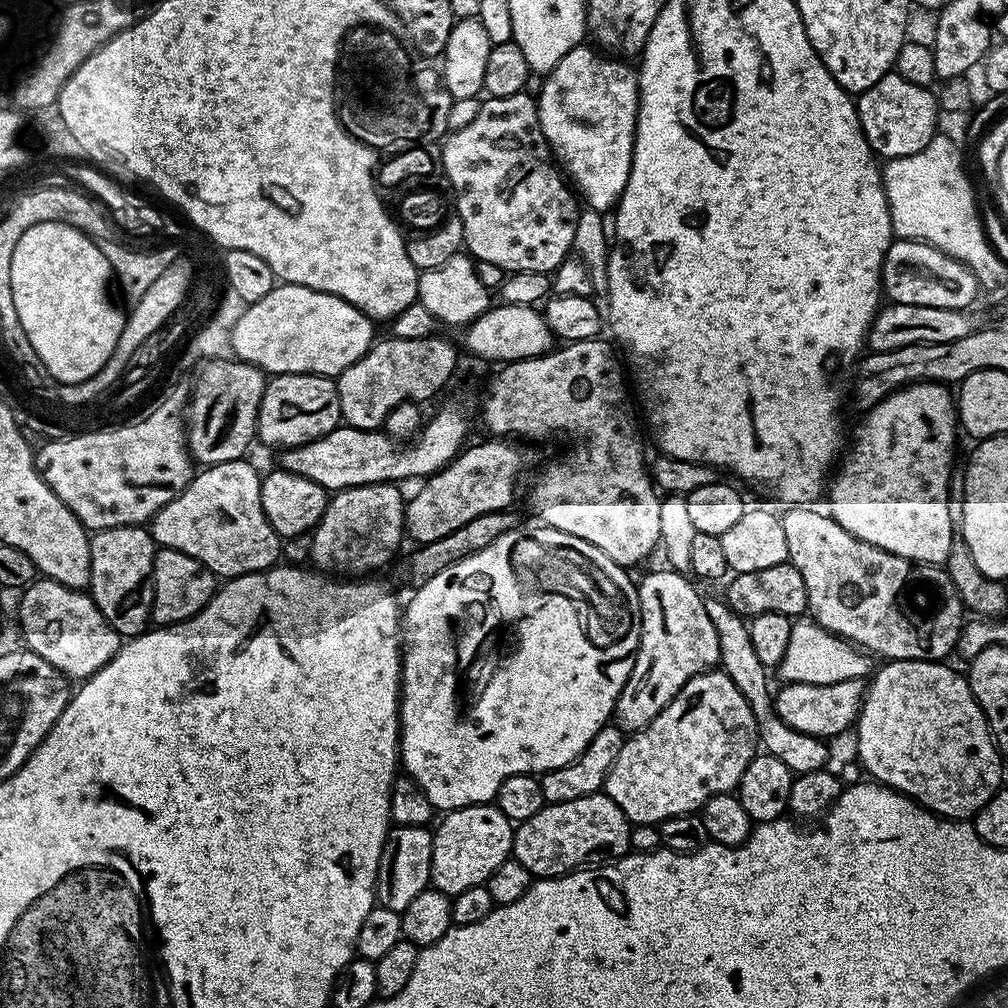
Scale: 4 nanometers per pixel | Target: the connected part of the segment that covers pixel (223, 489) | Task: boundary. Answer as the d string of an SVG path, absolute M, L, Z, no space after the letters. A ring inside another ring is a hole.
M247 459L235 460L234 462L222 462L205 467L203 470L197 471L193 475L192 481L189 482L183 490L178 493L166 506L162 506L162 510L158 510L150 521L150 531L152 539L156 541L160 548L173 548L179 552L190 554L190 558L194 558L198 562L202 562L202 566L206 566L217 578L231 578L233 576L245 576L251 572L267 572L281 559L280 547L281 537L276 535L275 530L270 526L270 522L266 518L266 514L262 510L262 502L260 501L260 482L261 473L256 473L256 468L252 464L248 464Z

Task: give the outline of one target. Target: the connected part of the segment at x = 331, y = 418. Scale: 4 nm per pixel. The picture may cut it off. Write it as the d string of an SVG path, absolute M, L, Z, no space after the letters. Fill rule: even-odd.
M291 372L285 376L273 375L265 383L256 419L256 434L259 443L269 444L275 450L296 448L299 444L317 440L319 436L330 435L341 420L335 379Z

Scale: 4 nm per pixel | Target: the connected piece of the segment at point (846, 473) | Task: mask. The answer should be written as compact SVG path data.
M910 383L905 387L898 388L896 391L889 393L884 400L877 402L872 409L870 409L866 415L863 417L864 425L856 432L856 441L852 444L852 460L848 460L840 468L840 473L836 477L833 475L830 480L830 487L827 489L828 492L828 508L827 511L830 513L832 519L838 522L838 526L842 526L842 530L846 530L854 538L858 538L862 542L868 542L870 546L876 546L882 550L886 550L890 554L894 554L898 558L909 561L914 564L919 564L921 566L925 564L934 564L937 566L943 565L948 555L951 553L951 536L952 530L950 526L949 519L949 507L947 506L947 496L948 496L948 480L951 478L952 471L954 469L954 463L952 463L952 451L956 448L956 432L958 433L958 413L956 411L956 402L953 393L948 393L949 390L943 383Z

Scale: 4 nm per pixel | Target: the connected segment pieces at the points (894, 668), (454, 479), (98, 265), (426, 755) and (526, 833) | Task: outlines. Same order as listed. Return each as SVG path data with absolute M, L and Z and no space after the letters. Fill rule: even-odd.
M889 660L881 663L881 665L877 672L875 669L871 673L870 679L867 681L864 705L860 707L860 714L856 717L854 725L856 752L858 754L856 756L860 767L875 783L884 784L888 788L893 788L895 792L901 792L904 796L909 796L920 807L928 809L929 812L935 812L936 815L944 817L945 820L971 821L976 812L982 810L982 806L986 806L986 802L990 802L990 798L1002 787L1000 775L1003 774L1004 768L1000 765L1002 757L996 749L996 743L992 740L992 731L988 729L986 718L968 685L967 675L963 671L955 672L948 665L948 662L939 660Z
M488 438L485 444L465 447L440 472L427 477L407 501L404 527L417 545L446 538L454 530L466 526L474 518L509 507L516 492L516 475L520 472L520 452L500 438Z
M42 222L38 226L30 226L30 230L26 230L26 234L22 234L22 238L18 238L18 246L14 246L14 262L10 262L10 286L14 294L14 310L18 310L18 322L22 322L22 330L30 342L32 351L38 354L45 373L49 377L53 376L61 385L80 383L96 375L118 345L118 338L122 334L126 316L124 312L120 313L118 309L112 308L112 300L108 297L108 283L111 285L113 280L112 268L106 262L99 243L85 232L78 231L77 228L71 228L58 222Z
M498 534L498 538L494 538L494 542L490 542L490 546L482 546L482 550L478 550L474 554L470 554L466 558L462 558L458 562L454 562L450 566L446 566L446 570L438 570L438 574L434 574L434 578L423 581L419 585L420 588L412 596L412 601L406 604L402 612L400 622L400 759L403 771L411 776L412 781L416 783L426 794L426 798L430 798L433 809L439 810L441 813L447 814L453 812L456 808L465 808L471 804L486 804L495 801L498 794L498 786L502 786L502 782L506 782L506 778L510 778L514 774L543 774L552 768L558 766L566 766L578 754L582 754L582 750L586 750L586 746L594 738L594 734L598 734L598 730L602 730L605 724L613 719L616 711L616 699L622 690L622 686L626 686L626 678L630 678L630 670L634 670L634 662L636 661L636 651L640 645L640 630L630 630L630 634L625 634L623 638L618 640L618 646L608 645L600 648L591 648L592 644L584 644L584 636L580 636L580 624L576 624L576 612L572 612L572 600L564 600L564 596L528 596L528 584L532 584L532 580L527 580L524 576L518 576L518 565L514 564L514 558L508 556L508 548L506 544L502 544L502 534ZM476 670L482 676L482 688L484 688L484 698L480 700L478 708L476 708Z
M599 791L574 798L574 802L545 804L534 818L519 821L512 834L512 856L522 862L533 877L563 876L589 862L604 862L629 855L631 833L632 828L622 810Z

